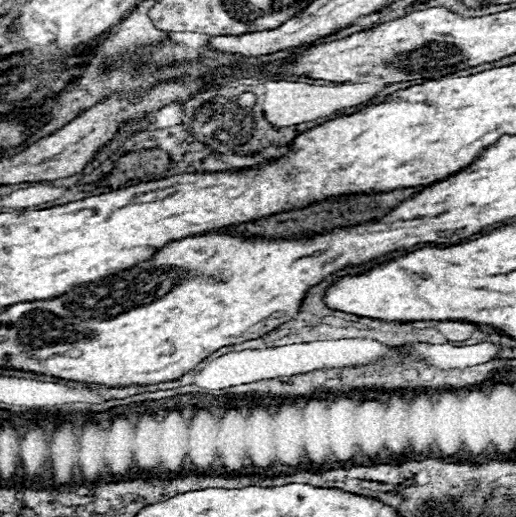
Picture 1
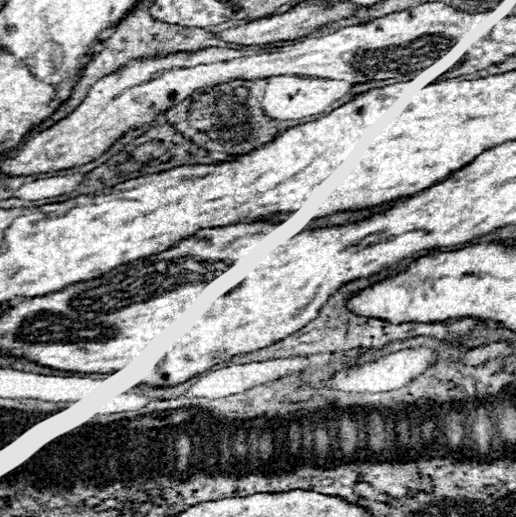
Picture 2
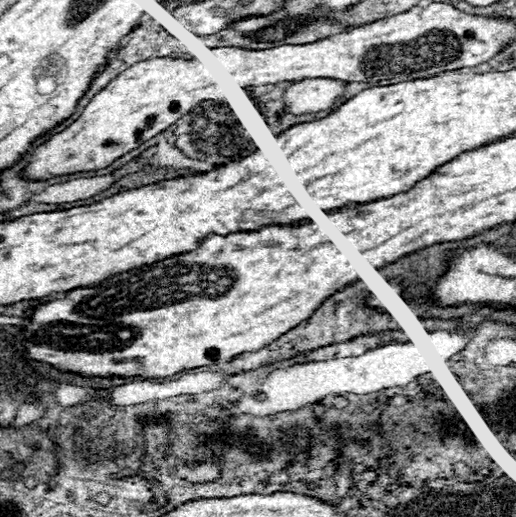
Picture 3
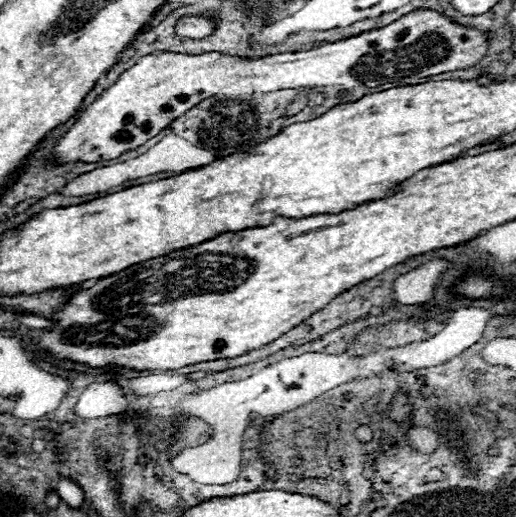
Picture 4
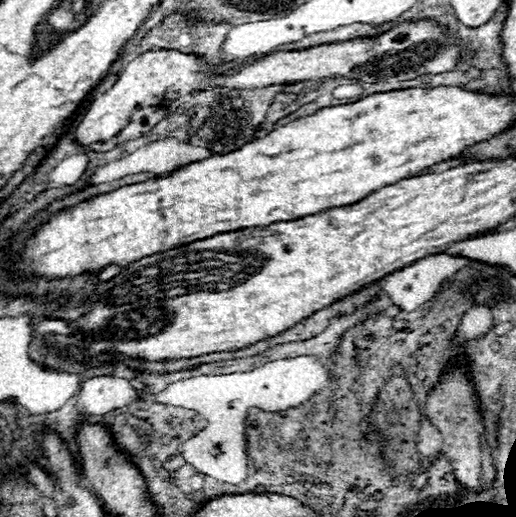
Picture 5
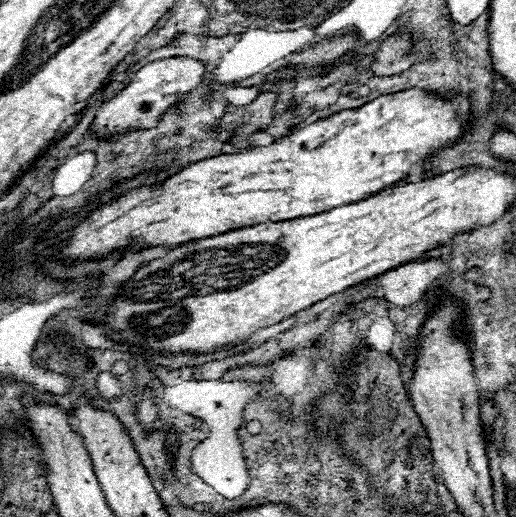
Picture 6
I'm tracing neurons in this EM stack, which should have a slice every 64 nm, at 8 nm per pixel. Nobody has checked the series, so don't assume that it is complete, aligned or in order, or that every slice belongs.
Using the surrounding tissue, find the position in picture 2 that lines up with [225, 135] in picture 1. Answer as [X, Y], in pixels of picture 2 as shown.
[221, 130]

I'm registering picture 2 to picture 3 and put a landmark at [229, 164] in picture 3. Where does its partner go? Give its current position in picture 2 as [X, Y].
[232, 154]

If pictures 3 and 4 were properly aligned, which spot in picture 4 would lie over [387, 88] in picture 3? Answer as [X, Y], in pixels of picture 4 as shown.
[381, 93]

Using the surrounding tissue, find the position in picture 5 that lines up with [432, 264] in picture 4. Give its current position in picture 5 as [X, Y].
[433, 266]

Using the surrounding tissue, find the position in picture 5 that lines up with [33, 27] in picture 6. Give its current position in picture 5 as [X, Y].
[38, 19]

